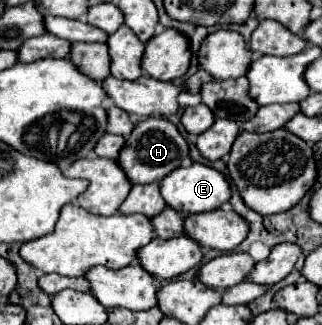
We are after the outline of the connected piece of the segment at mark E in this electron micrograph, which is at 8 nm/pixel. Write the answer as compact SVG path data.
M192 164L188 168L176 168L174 172L170 172L166 178L162 178L160 182L160 192L162 198L166 200L166 204L182 214L200 214L200 212L210 212L216 210L218 206L222 206L224 202L230 200L230 186L226 182L226 178L204 164Z

